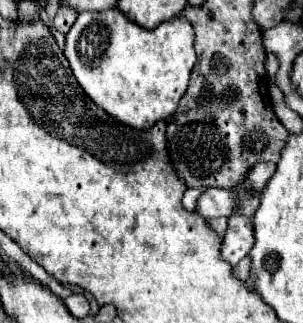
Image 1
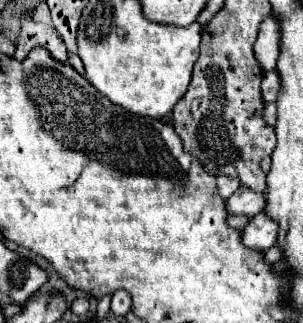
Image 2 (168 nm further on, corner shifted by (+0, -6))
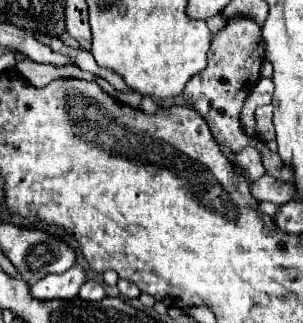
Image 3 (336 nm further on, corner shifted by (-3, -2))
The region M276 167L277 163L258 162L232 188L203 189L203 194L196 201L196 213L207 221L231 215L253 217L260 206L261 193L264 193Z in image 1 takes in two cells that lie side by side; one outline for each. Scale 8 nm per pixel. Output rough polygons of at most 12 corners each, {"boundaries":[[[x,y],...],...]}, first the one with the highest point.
{"boundaries":[[[258,162],[229,188],[234,216],[254,216],[277,163]],[[208,187],[195,211],[207,221],[231,217],[236,198],[230,189]]]}

